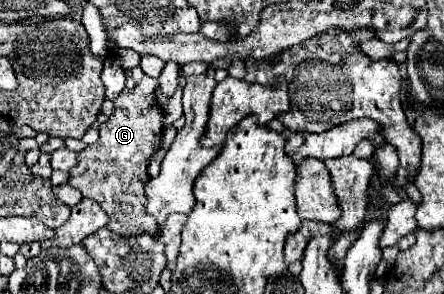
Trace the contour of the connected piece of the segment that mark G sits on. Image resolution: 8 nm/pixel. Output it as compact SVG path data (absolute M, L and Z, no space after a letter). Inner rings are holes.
M143 76L143 80L135 86L135 88L125 88L113 102L113 114L111 118L101 124L99 130L99 140L91 146L87 146L83 152L79 152L77 156L77 166L73 170L69 170L69 184L73 188L77 188L83 196L93 198L107 214L109 214L109 224L107 228L115 234L121 236L137 236L137 234L153 234L155 230L155 222L153 218L147 214L147 198L145 198L145 184L149 180L147 174L147 162L149 158L157 152L159 148L159 138L161 132L165 130L163 126L163 108L155 98L155 88L159 86L157 78L149 78Z

